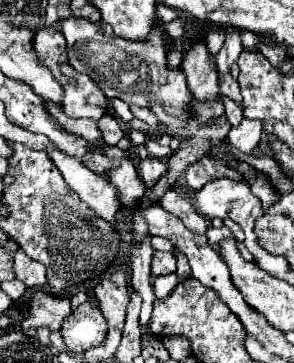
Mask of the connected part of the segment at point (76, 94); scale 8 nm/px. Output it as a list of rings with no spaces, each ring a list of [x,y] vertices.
[[[63,66],[63,72],[77,80],[77,86],[65,86],[63,98],[63,112],[71,118],[91,118],[99,120],[109,110],[109,100],[103,90],[89,78],[77,74],[71,66]]]

